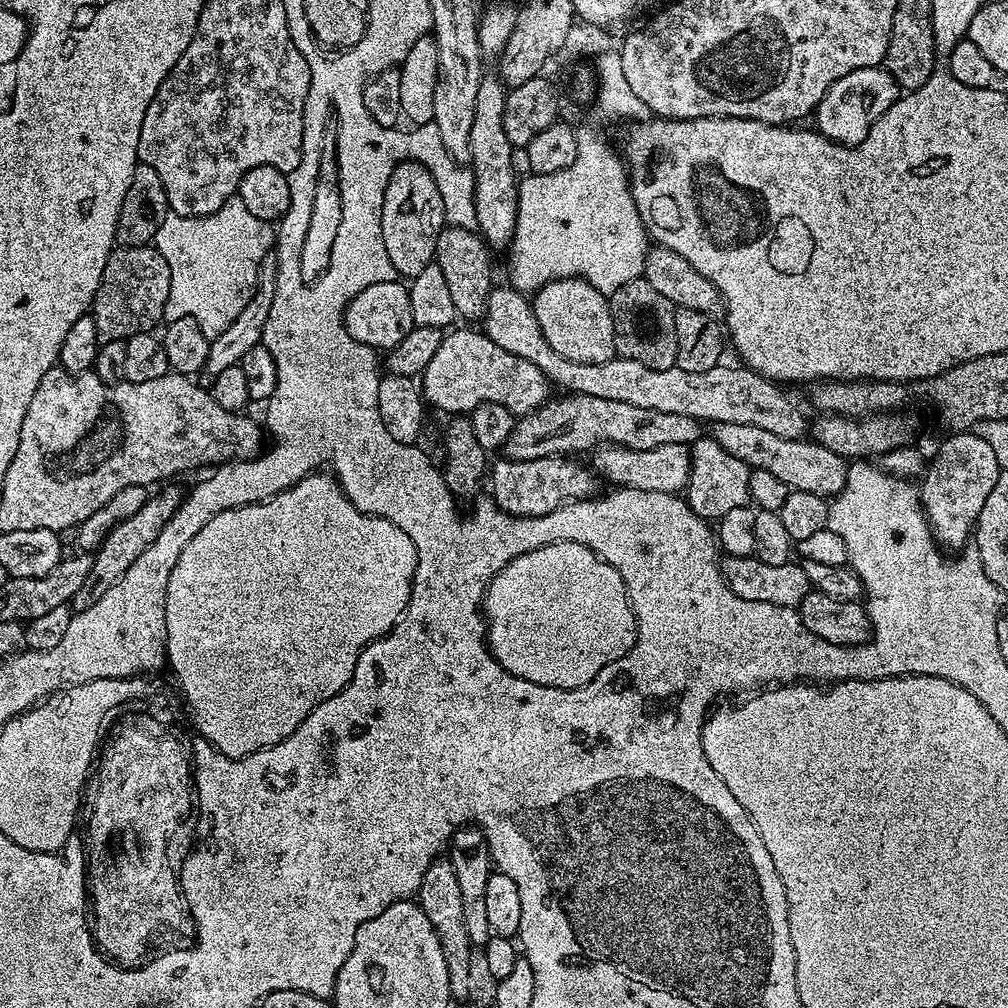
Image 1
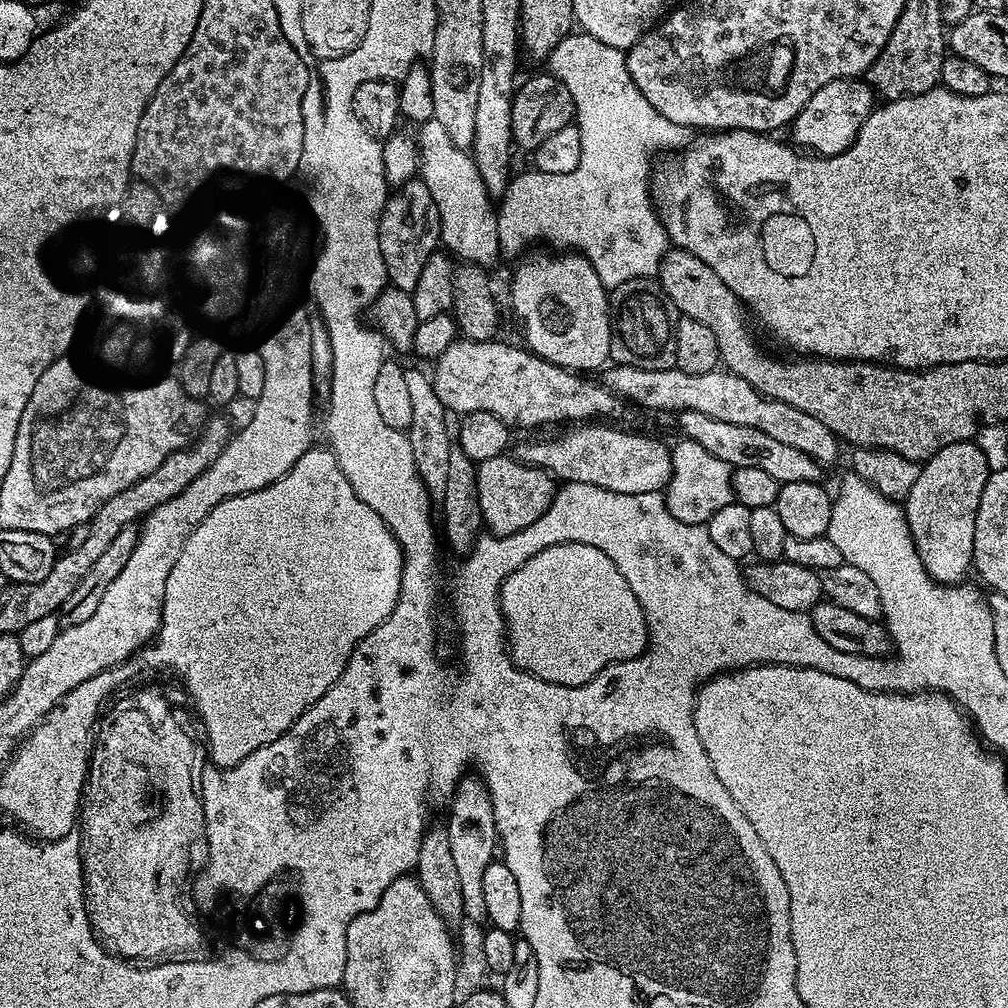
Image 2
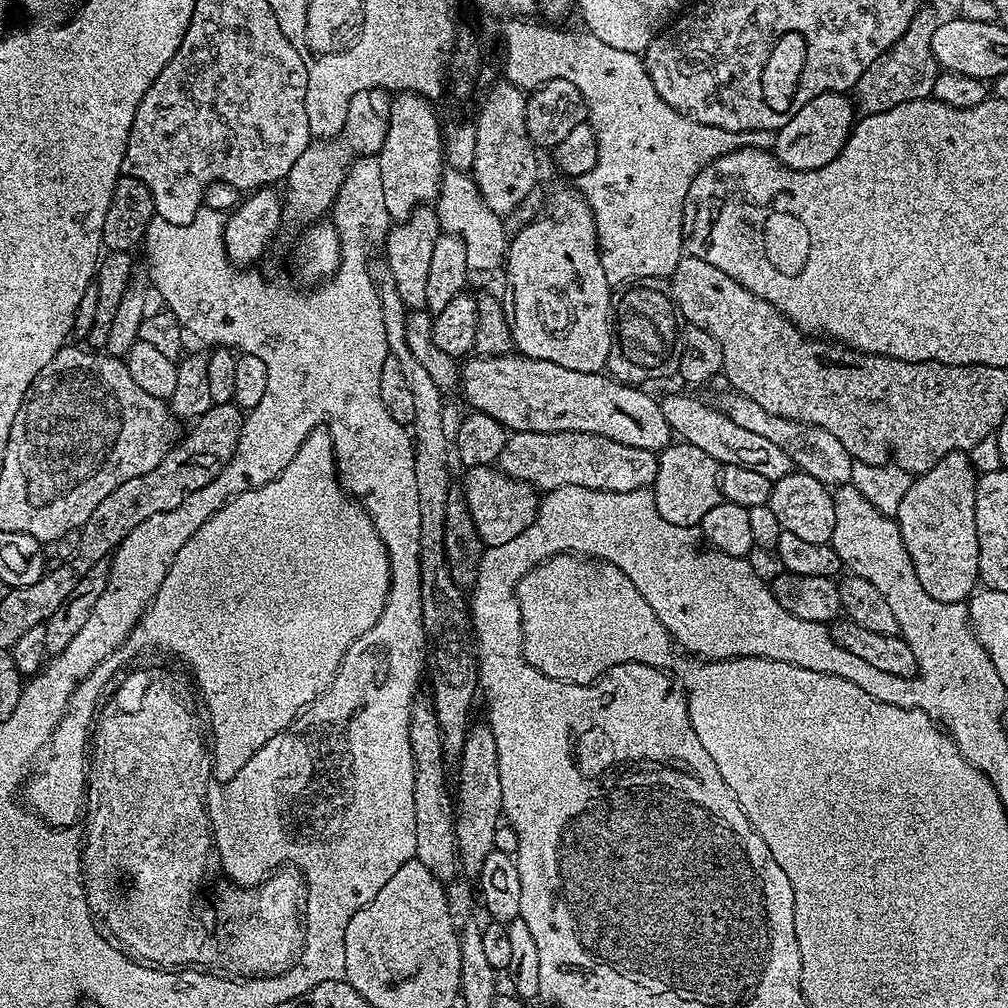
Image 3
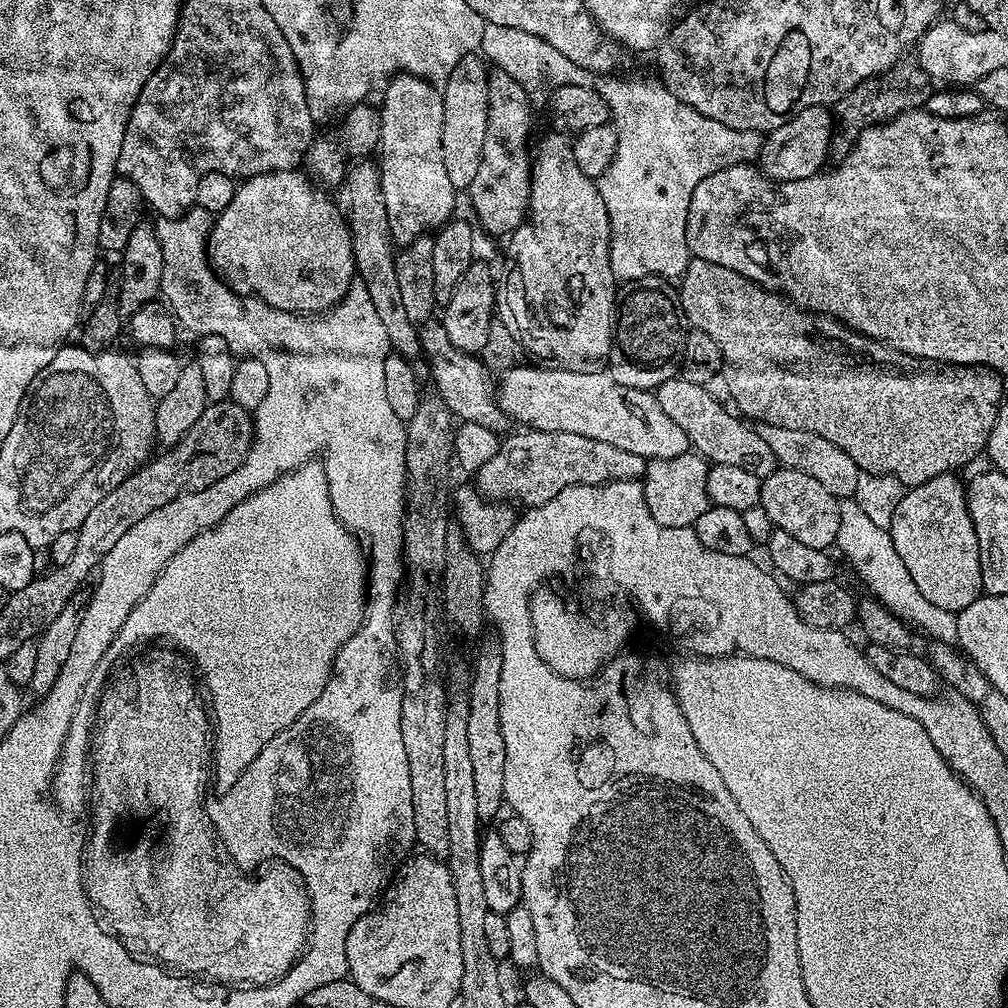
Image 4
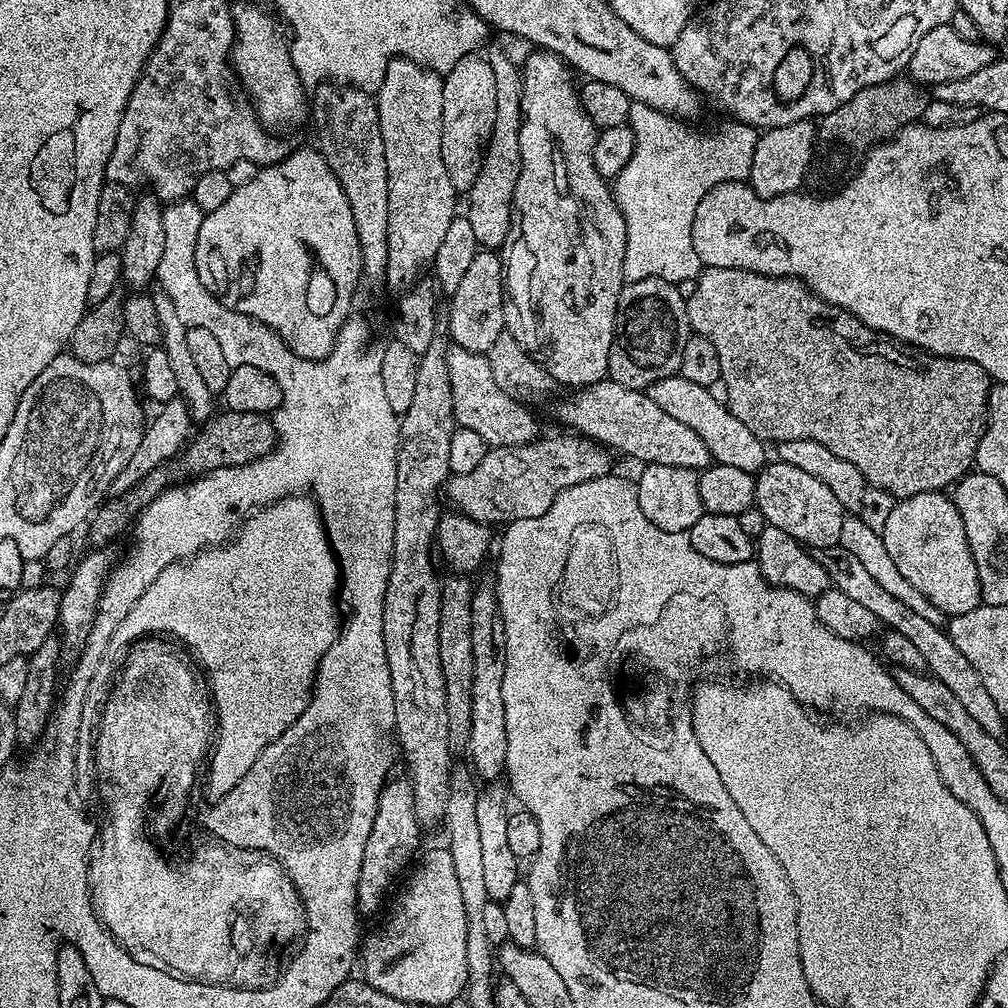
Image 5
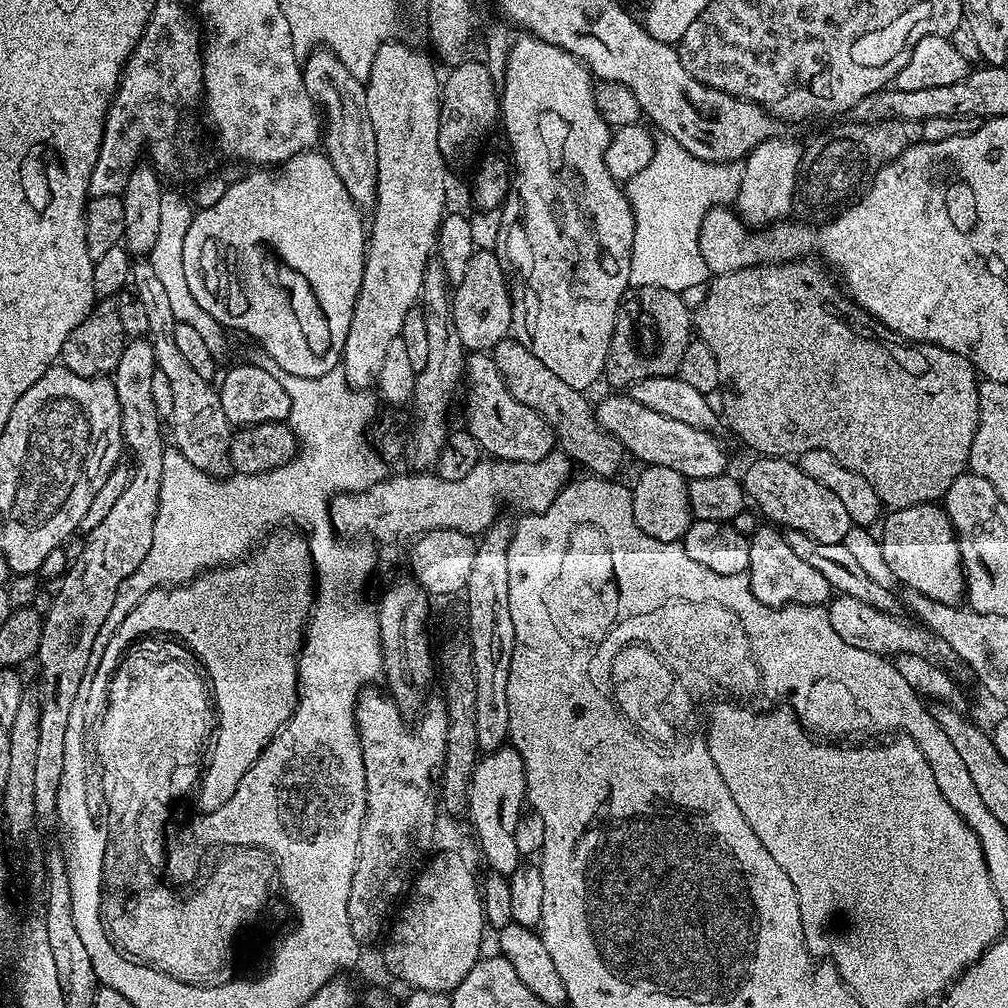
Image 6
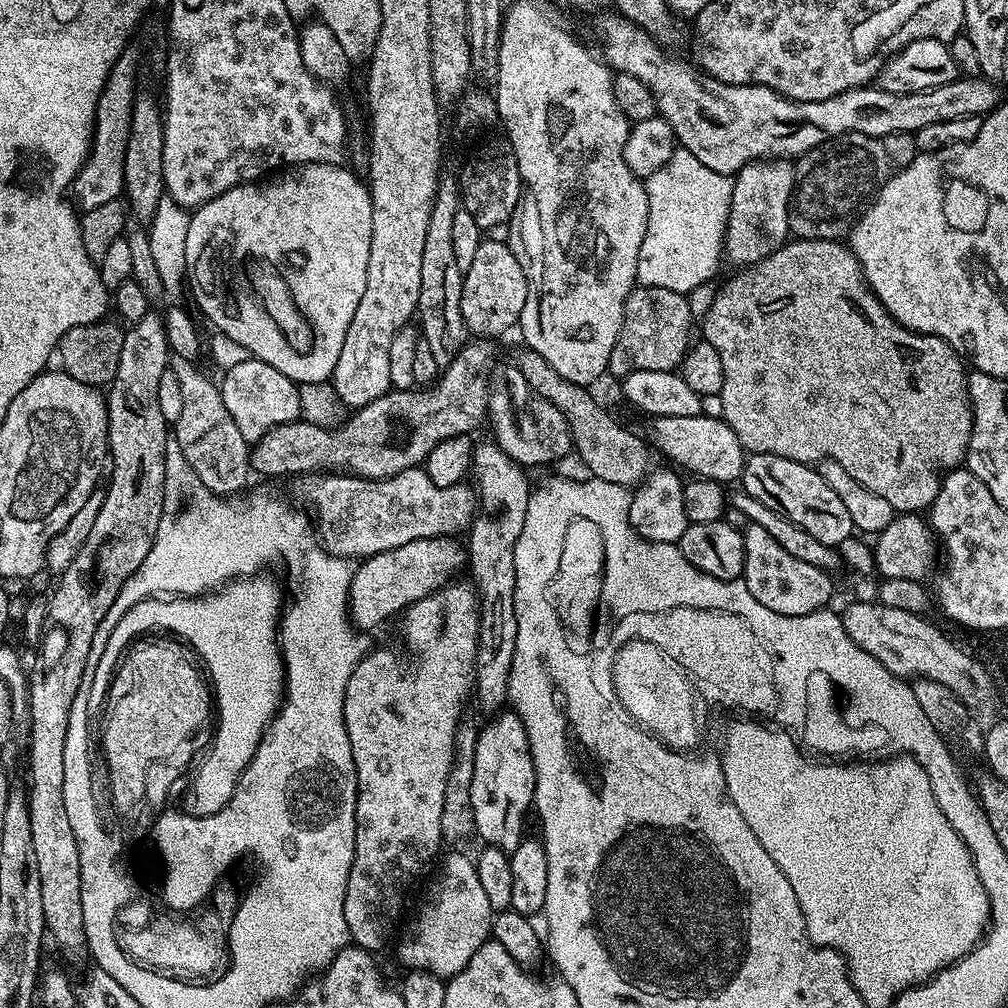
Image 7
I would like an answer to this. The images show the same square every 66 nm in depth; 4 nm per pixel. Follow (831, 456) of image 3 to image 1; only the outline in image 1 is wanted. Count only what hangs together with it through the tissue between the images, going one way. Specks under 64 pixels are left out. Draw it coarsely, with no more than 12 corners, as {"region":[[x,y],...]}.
{"region":[[493,287],[482,328],[568,394],[713,425],[806,432],[750,368],[579,364],[546,342],[529,297]]}

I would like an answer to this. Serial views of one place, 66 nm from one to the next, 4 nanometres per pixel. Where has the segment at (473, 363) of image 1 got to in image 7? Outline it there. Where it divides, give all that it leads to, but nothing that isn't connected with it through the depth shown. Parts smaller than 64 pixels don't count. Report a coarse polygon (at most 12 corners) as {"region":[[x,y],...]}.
{"region":[[722,418],[651,421],[658,447],[695,477],[731,485],[746,453]]}

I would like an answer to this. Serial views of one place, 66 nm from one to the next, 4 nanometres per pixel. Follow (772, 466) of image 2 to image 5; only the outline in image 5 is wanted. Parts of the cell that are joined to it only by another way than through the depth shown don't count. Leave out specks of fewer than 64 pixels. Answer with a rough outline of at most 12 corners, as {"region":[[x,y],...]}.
{"region":[[677,374],[646,391],[715,463],[753,474],[765,441],[712,388]]}

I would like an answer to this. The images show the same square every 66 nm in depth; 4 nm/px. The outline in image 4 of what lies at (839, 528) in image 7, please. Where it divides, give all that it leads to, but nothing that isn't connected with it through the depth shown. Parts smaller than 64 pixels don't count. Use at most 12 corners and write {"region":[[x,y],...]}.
{"region":[[777,467],[760,481],[773,528],[831,549],[840,500],[822,482]]}

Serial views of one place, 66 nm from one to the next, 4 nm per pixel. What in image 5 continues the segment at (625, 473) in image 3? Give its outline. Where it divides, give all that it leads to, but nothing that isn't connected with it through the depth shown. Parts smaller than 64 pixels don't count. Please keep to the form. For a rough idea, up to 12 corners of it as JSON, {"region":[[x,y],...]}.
{"region":[[579,434],[489,447],[446,500],[489,526],[613,471]]}

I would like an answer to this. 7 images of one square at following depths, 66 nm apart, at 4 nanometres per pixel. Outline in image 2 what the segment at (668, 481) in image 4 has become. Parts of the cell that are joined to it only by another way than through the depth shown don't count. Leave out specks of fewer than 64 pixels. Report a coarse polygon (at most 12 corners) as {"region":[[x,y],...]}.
{"region":[[680,438],[663,493],[680,522],[733,503],[733,467]]}

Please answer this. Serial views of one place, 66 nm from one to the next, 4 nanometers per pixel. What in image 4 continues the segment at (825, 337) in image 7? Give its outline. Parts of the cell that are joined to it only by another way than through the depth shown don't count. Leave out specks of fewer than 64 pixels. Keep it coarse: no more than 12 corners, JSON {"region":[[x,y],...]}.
{"region":[[689,259],[735,411],[905,486],[987,449],[1005,381]]}

